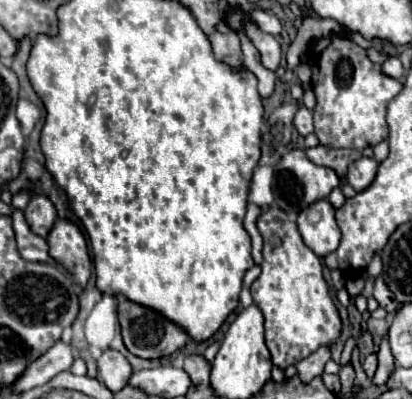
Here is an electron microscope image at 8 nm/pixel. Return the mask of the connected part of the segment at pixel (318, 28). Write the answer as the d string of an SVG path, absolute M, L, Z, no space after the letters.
M306 17L297 32L297 36L292 42L286 55L287 69L281 81L289 82L294 78L293 68L300 63L302 54L309 50L310 41L320 39L332 34L338 34L342 26L332 19L320 19L318 17Z

